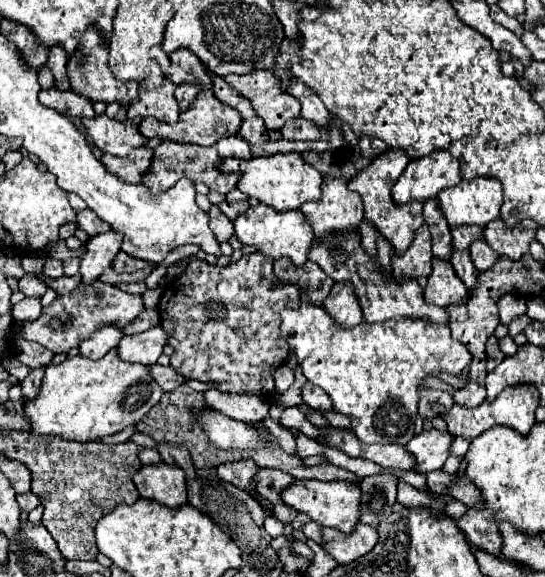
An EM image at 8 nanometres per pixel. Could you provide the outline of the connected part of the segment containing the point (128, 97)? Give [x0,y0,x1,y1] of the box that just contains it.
[68,26,138,104]

